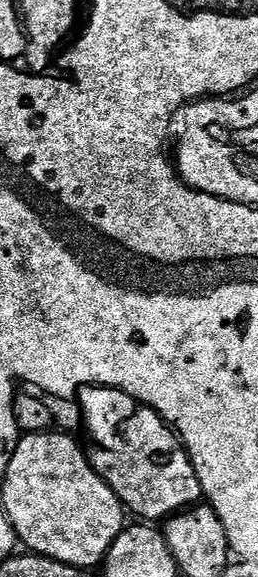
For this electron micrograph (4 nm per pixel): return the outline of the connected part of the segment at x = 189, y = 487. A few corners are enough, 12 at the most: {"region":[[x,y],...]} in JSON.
{"region":[[123,389],[76,402],[90,465],[135,518],[203,500],[177,433]]}

